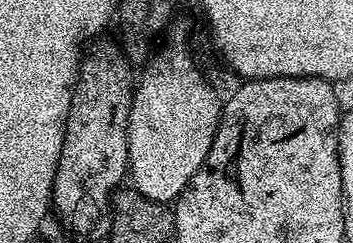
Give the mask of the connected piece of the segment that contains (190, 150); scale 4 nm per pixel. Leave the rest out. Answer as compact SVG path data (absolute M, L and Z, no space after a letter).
M181 26L174 27L167 45L144 76L127 127L125 172L131 175L130 191L150 204L166 205L167 200L182 196L213 146L224 111L225 100L199 73L194 36Z

